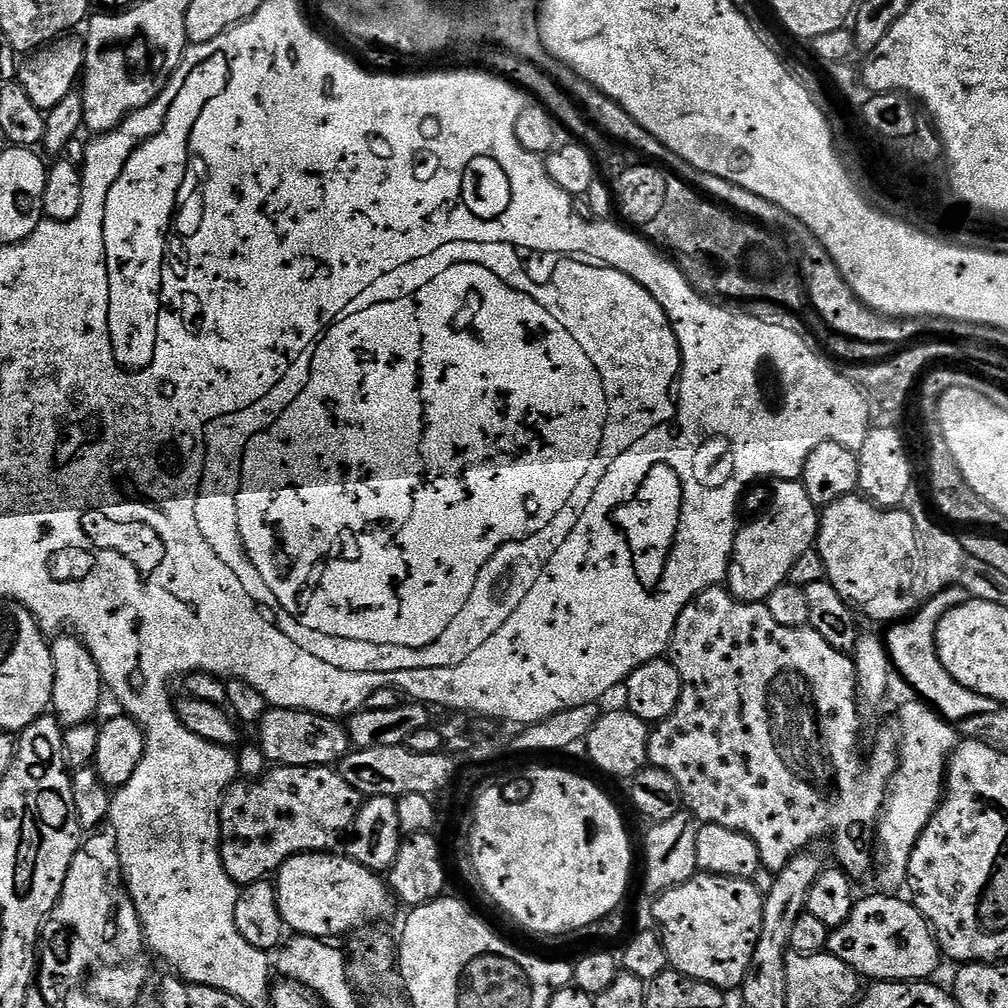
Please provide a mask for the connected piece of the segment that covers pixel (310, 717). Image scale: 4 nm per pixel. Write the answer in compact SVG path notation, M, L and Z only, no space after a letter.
M269 707L258 725L258 743L264 757L286 768L327 768L339 765L350 751L348 729L339 719L304 712L300 708Z

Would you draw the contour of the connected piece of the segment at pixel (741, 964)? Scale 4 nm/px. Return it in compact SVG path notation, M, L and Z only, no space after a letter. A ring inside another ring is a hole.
M697 874L655 897L656 905L652 908L652 916L656 919L655 927L664 942L668 963L675 971L725 990L739 989L743 985L748 969L752 966L764 913L765 893L759 892L754 885L752 880Z

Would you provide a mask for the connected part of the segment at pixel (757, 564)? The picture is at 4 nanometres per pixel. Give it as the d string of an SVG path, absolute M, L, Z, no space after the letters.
M777 480L774 487L776 493L772 496L772 505L757 520L737 531L728 567L728 591L747 604L767 601L768 596L791 577L794 562L798 562L802 554L813 551L820 532L821 513L800 480Z

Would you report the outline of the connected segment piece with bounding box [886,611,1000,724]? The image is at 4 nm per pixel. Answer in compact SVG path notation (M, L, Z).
M917 611L911 618L893 623L889 628L886 635L888 654L899 679L901 676L921 701L928 703L949 723L959 724L970 717L999 710L999 701L970 691L949 674L946 666L942 666L936 649L936 632L928 634L928 622L922 613Z

